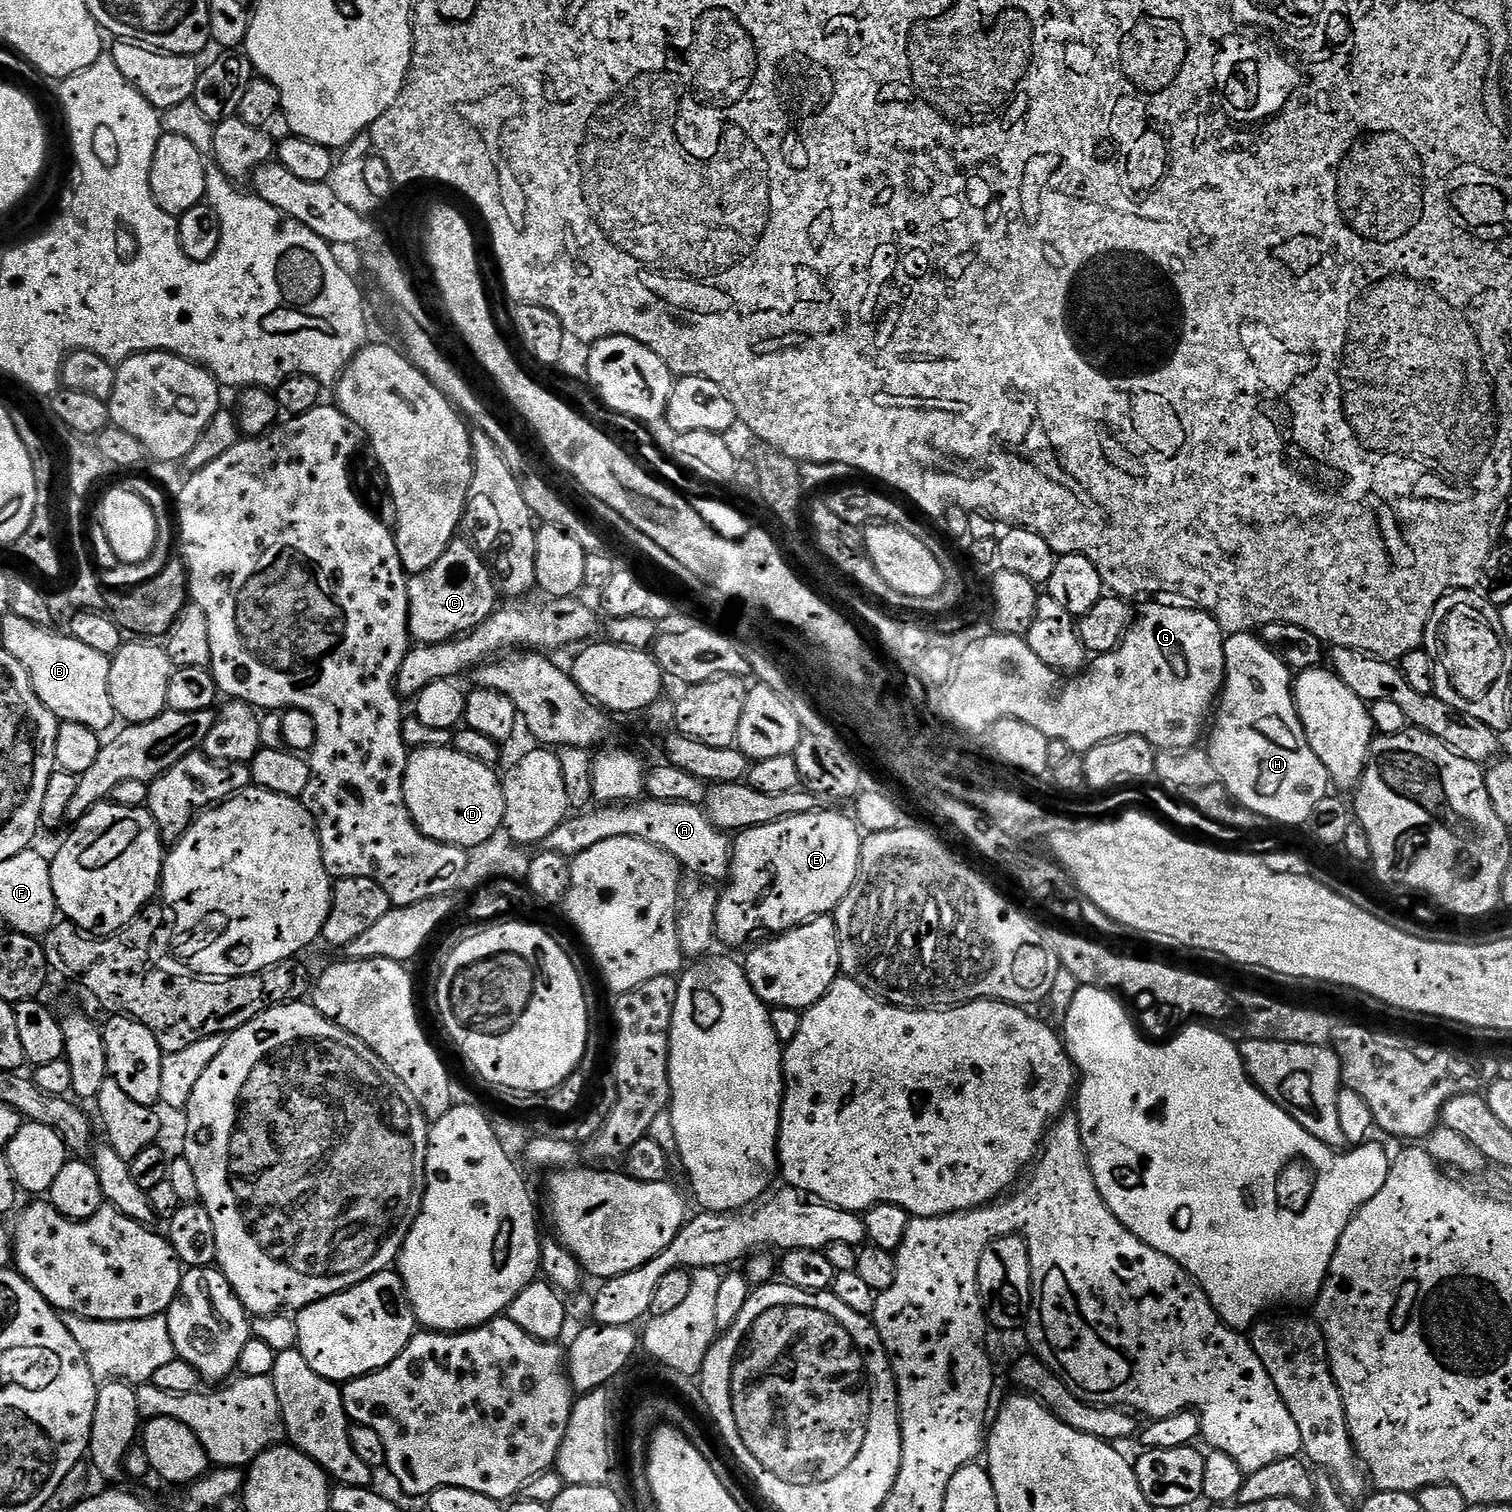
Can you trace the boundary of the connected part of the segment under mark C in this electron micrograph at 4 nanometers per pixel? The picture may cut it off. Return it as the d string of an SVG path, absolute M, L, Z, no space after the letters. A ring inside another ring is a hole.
M457 538L426 570L408 576L408 634L417 645L441 644L473 632L497 611L498 593L492 569L469 541Z

